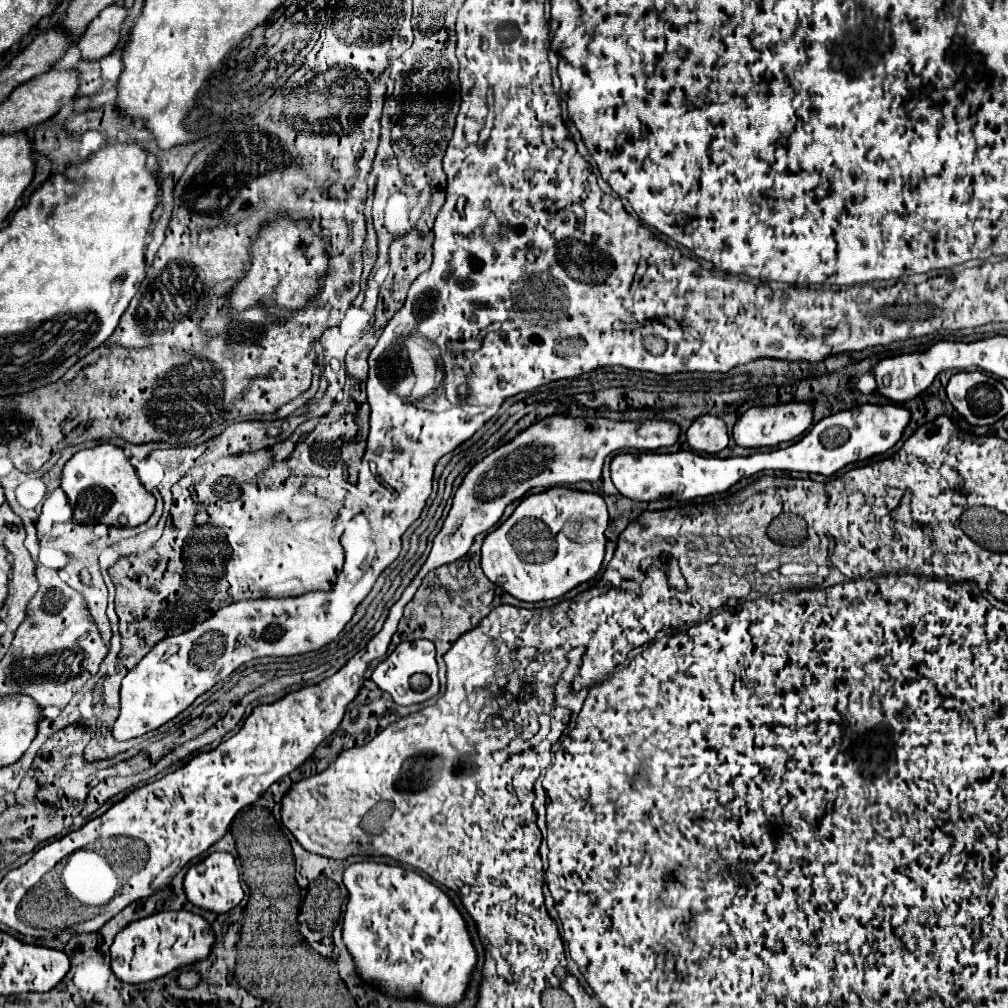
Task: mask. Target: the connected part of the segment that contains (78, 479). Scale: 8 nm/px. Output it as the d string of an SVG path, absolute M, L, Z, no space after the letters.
M112 443L82 449L72 459L68 459L62 469L60 487L66 493L76 523L136 527L140 523L146 523L154 513L156 499L144 489L124 451Z

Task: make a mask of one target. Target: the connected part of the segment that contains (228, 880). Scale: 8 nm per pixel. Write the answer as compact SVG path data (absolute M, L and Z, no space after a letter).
M210 853L204 861L192 865L188 869L188 873L184 877L184 893L186 893L188 901L200 909L206 909L212 913L228 913L244 897L238 875L240 873L238 873L236 861L230 853Z

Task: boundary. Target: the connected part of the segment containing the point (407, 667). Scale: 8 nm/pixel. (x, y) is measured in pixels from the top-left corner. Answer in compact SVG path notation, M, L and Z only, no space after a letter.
M428 639L402 641L390 657L378 663L378 667L372 673L372 679L398 705L414 705L414 703L432 699L434 695L438 695L438 689L440 689L434 643Z

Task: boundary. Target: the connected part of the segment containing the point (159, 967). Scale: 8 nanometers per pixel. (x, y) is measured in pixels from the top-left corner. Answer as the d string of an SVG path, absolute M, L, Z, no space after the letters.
M160 911L152 917L144 917L126 925L114 939L112 971L124 983L146 983L158 979L170 971L190 967L200 959L206 959L212 945L214 933L206 919L190 911Z

